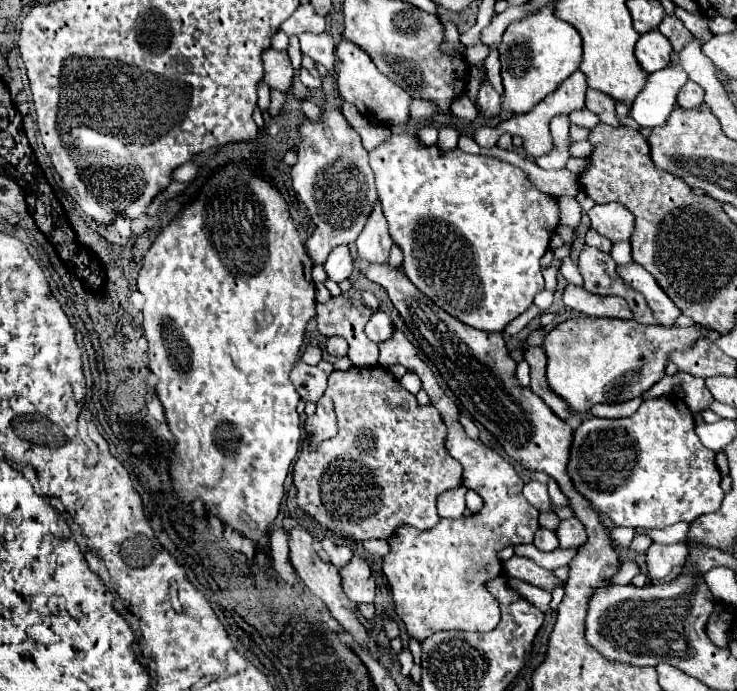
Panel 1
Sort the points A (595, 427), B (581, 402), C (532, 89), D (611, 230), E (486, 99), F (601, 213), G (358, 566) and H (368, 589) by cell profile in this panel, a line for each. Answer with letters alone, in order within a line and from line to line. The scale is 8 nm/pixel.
A
B
C
D F
E
G H

